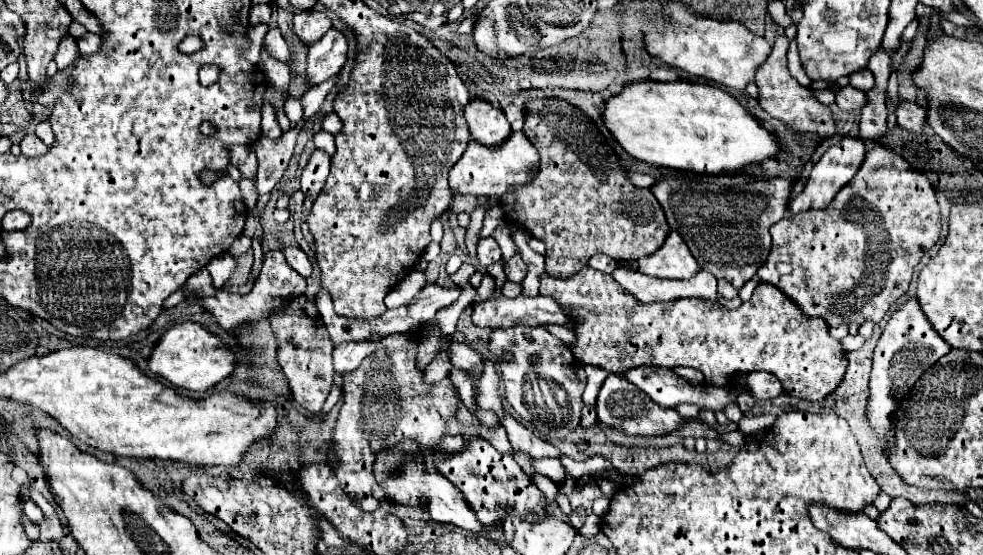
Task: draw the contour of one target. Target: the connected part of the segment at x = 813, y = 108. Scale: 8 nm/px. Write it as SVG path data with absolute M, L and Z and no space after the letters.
M778 35L768 59L758 67L756 71L756 85L760 89L758 101L764 107L766 113L772 117L778 117L786 121L792 129L800 133L818 133L820 137L832 137L834 135L834 119L826 105L822 105L806 87L802 87L788 71L786 67L786 55L790 49L790 39L786 35Z

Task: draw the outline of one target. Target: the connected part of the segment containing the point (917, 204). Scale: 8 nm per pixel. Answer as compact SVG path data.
M882 47L870 59L868 67L876 77L876 87L866 93L870 103L860 115L860 137L866 137L864 141L870 147L862 167L854 179L838 191L826 211L806 211L794 217L788 215L770 227L772 249L766 263L758 269L758 277L764 283L778 287L804 315L820 317L830 327L850 323L862 325L864 321L880 323L890 305L894 305L908 291L914 267L920 263L922 255L940 239L940 207L930 181L914 181L910 175L912 167L894 153L884 151L874 139L884 133L888 113L884 91L890 77L890 57Z

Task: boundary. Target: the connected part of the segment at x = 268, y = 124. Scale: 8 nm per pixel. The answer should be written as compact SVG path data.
M264 103L262 105L262 133L268 135L268 137L276 137L276 135L282 135L282 129L278 125L278 119L276 119L276 109L272 103Z

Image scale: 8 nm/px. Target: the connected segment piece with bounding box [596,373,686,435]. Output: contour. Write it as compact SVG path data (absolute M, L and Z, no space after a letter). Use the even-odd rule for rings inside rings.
M610 373L606 377L606 381L602 383L602 389L596 399L596 413L598 413L600 423L618 427L626 433L638 433L638 435L652 435L656 431L664 431L664 429L678 429L686 421L684 417L678 415L676 409L658 407L656 403L646 399L646 395L642 395L642 391L638 391L638 387L628 383L622 375L614 375L614 373Z

